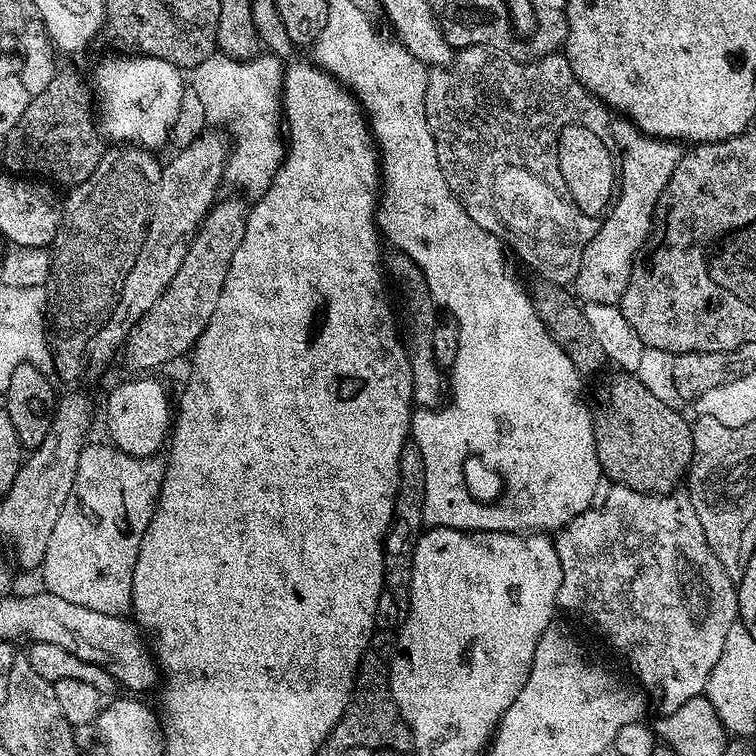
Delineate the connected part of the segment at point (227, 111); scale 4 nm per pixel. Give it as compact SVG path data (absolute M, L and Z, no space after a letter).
M217 50L195 69L193 76L196 77L190 80L198 98L202 98L202 110L206 110L209 125L223 126L230 137L223 179L237 184L248 198L261 196L267 190L284 160L286 140L282 135L282 93L285 75L286 68L280 65L276 56L261 54L245 62L232 60L225 52Z

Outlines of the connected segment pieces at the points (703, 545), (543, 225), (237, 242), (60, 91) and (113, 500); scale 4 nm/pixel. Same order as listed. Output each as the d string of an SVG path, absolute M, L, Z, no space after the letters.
M619 486L609 487L609 492L603 493L604 505L593 506L587 512L578 514L568 523L568 527L561 528L555 533L554 543L558 562L562 566L562 586L560 587L559 607L568 612L581 612L602 635L608 639L608 644L616 652L621 652L628 659L630 667L636 671L636 676L645 684L643 687L649 693L657 692L660 695L660 704L664 707L665 713L678 710L682 702L690 702L690 698L705 695L707 680L714 666L722 655L722 648L725 645L726 634L730 626L736 623L740 615L738 598L736 597L737 585L726 574L722 562L710 550L706 542L706 534L702 530L702 522L698 522L698 514L694 510L692 500L683 491L676 490L667 496L654 496L650 492L639 492Z
M483 44L461 48L451 64L429 71L426 122L436 143L438 166L450 190L464 203L466 214L482 230L512 243L541 281L571 285L582 266L582 254L600 227L592 216L580 216L564 192L568 180L560 176L560 164L566 163L562 136L568 128L604 128L610 123L610 112L578 82L567 56L553 54L525 62Z
M243 199L222 200L209 208L207 216L200 221L186 258L182 258L182 266L178 266L178 274L174 274L151 310L133 326L126 341L126 353L134 367L156 368L167 360L187 357L202 330L206 330L214 306L218 306L218 294L222 294L234 250L242 246L242 234L246 234L248 223L249 205Z
M61 71L42 94L29 99L26 114L18 118L18 126L10 130L2 148L4 168L9 173L27 174L56 186L86 182L106 151L105 141L94 119L93 97L92 100L88 97L87 90L74 73Z
M108 442L85 446L78 462L72 497L64 504L58 522L54 522L54 534L50 534L50 546L46 546L42 573L47 591L66 598L66 602L74 602L74 606L98 610L98 614L124 616L131 609L134 562L138 562L140 543L146 526L150 526L150 518L156 513L156 501L164 481L164 464L158 461L131 456Z

